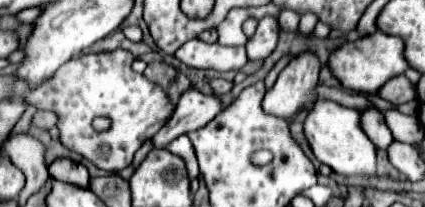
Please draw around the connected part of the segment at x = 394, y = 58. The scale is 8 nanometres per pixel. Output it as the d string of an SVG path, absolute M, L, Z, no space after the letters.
M373 32L363 38L357 38L355 42L345 42L337 50L331 52L327 68L331 74L341 82L341 86L357 92L369 92L375 94L377 88L381 88L389 78L403 74L409 64L403 58L403 40L397 36L389 36L383 32Z

